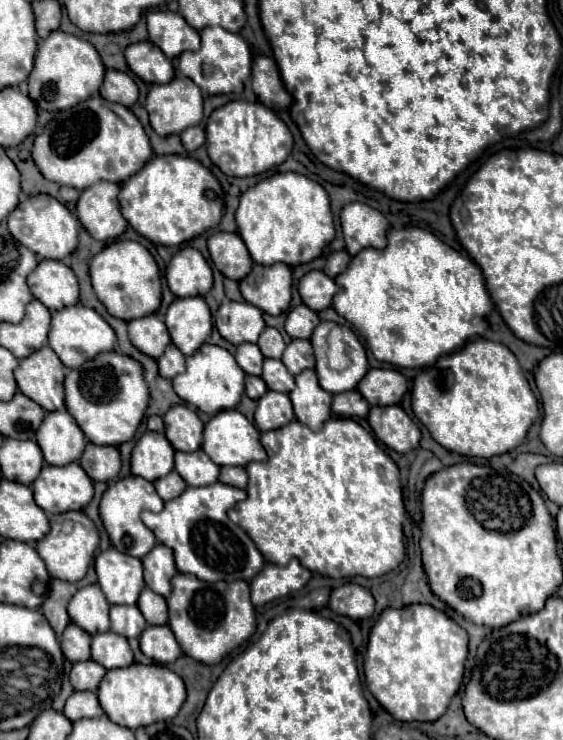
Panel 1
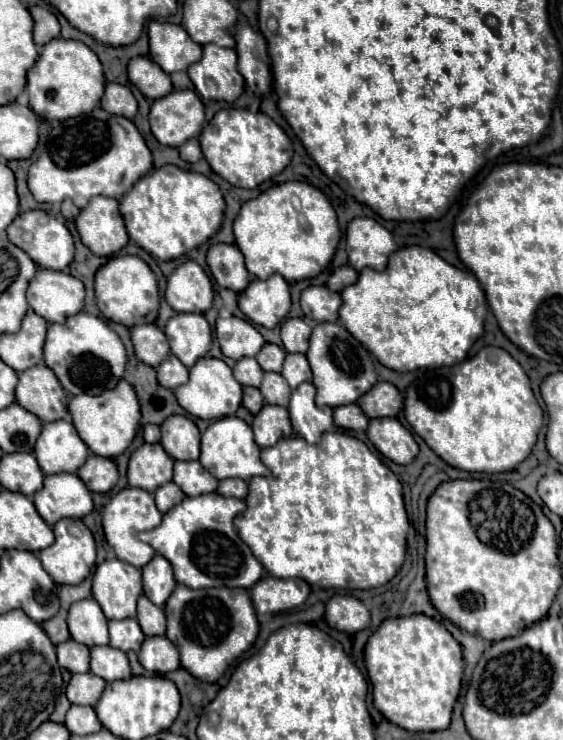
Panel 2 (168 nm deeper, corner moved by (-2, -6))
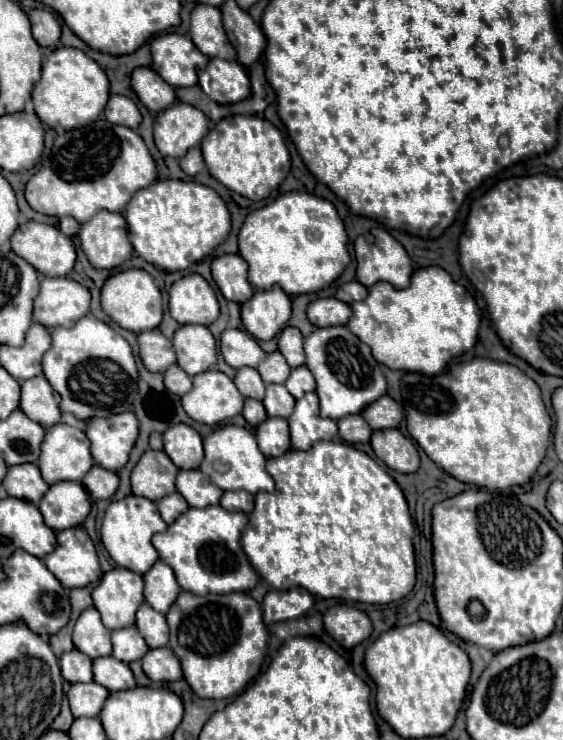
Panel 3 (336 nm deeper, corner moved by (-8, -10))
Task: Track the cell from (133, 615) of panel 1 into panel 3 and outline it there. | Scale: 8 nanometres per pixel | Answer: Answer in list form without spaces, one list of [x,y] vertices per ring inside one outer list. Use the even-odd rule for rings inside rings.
[[[135,626],[119,628],[111,632],[111,642],[113,642],[113,656],[121,658],[121,662],[133,662],[141,660],[149,646],[141,638],[139,630]]]

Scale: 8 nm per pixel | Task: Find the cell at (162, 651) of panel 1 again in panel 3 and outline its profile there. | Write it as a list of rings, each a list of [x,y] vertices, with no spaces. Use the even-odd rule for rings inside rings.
[[[167,646],[151,648],[149,654],[145,654],[145,658],[141,660],[141,664],[143,664],[143,672],[153,682],[173,682],[183,678],[181,664],[173,654],[173,650],[169,650]]]

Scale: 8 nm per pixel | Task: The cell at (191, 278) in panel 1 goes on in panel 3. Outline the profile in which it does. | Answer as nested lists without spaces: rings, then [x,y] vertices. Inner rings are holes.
[[[193,272],[171,286],[169,312],[179,324],[209,326],[219,316],[219,302],[209,282]]]

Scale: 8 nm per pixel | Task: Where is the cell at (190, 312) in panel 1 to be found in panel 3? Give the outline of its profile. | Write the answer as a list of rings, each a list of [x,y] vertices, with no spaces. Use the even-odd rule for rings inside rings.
[[[179,326],[173,336],[173,348],[177,352],[177,364],[189,376],[205,372],[217,362],[217,344],[207,326]]]

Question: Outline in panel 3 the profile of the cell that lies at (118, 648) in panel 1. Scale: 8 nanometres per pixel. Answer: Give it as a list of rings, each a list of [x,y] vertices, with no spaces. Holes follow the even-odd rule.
[[[101,656],[93,660],[93,680],[107,690],[127,690],[135,686],[133,672],[129,664],[113,658],[113,656]]]

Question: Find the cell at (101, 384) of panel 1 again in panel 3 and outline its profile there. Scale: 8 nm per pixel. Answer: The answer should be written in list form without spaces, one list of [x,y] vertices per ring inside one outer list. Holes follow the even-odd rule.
[[[131,410],[111,414],[109,418],[93,416],[87,420],[85,434],[91,440],[91,454],[95,462],[117,472],[129,460],[131,448],[139,434],[139,420]]]

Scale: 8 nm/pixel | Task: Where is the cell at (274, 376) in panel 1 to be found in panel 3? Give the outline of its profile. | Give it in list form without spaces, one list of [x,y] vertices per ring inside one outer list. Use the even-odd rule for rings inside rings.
[[[269,384],[263,398],[263,406],[269,416],[289,418],[295,408],[295,398],[283,384]]]

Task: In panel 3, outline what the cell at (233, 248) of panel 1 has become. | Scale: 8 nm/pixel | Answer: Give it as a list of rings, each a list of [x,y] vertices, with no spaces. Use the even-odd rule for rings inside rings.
[[[239,254],[217,256],[211,264],[211,274],[225,300],[243,304],[253,296],[253,286],[247,280],[247,262]]]

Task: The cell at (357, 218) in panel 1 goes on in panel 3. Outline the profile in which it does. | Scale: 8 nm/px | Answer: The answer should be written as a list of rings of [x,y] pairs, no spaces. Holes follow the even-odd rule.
[[[373,228],[367,236],[357,236],[355,260],[357,280],[363,286],[385,280],[397,288],[405,288],[413,272],[405,248],[383,228]]]

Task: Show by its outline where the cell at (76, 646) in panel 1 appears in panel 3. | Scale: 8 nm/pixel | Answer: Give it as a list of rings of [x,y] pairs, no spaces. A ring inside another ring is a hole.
[[[77,648],[71,650],[71,652],[65,652],[61,656],[59,664],[61,664],[63,678],[67,682],[71,682],[71,684],[75,684],[75,682],[91,682],[93,680],[93,670],[91,670],[93,660],[87,654],[79,652]]]

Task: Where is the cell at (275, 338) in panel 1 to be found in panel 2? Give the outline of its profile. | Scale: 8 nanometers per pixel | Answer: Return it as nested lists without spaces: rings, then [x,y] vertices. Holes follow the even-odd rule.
[[[265,344],[255,360],[259,362],[259,366],[265,372],[281,372],[283,360],[285,360],[285,350],[275,344]]]

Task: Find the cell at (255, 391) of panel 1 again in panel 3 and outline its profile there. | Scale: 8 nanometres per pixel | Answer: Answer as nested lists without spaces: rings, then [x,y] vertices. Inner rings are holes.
[[[247,398],[247,400],[245,400],[245,406],[243,406],[243,416],[245,416],[245,420],[247,420],[251,426],[259,426],[259,424],[267,418],[267,412],[265,412],[263,402],[253,400],[253,398]]]

